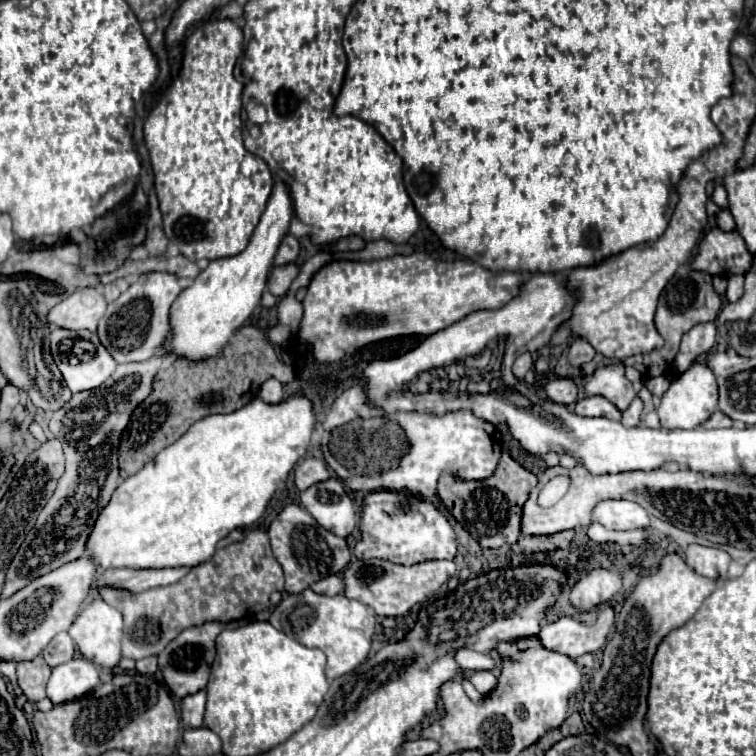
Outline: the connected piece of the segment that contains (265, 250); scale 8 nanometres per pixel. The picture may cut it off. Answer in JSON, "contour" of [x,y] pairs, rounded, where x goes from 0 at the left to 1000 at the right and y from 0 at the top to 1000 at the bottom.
{"contour":[[[365,239],[360,258],[354,263],[354,274],[331,316],[331,324],[310,337],[296,343],[283,343],[278,351],[257,369],[254,380],[246,380],[233,401],[225,409],[230,446],[222,451],[222,462],[246,475],[272,475],[275,470],[286,470],[304,448],[304,443],[333,417],[339,403],[344,401],[347,385],[354,377],[360,345],[373,316],[381,311],[384,292],[389,287],[389,271],[376,239]]]}

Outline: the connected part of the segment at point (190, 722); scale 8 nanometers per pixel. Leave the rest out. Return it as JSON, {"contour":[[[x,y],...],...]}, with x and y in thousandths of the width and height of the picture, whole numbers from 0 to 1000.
{"contour":[[[262,914],[259,919],[249,919],[241,925],[241,954],[249,962],[267,962],[267,948],[270,948],[270,933],[272,933],[272,914]]]}

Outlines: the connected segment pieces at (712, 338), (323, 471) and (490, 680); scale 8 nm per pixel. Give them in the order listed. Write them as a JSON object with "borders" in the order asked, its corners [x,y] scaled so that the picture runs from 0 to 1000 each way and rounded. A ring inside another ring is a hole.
{"borders":[[[[929,427],[915,433],[899,454],[899,464],[894,472],[894,488],[905,493],[913,483],[921,480],[923,472],[937,470],[947,459],[947,430],[944,427]]],[[[405,604],[405,607],[399,607],[389,618],[389,639],[392,639],[392,644],[397,649],[402,649],[410,642],[423,639],[423,636],[429,636],[434,631],[439,631],[439,628],[437,628],[431,612],[423,610],[423,607],[418,607],[418,604]]],[[[624,890],[624,893],[622,893],[622,903],[624,903],[638,919],[646,919],[648,914],[656,911],[659,898],[656,898],[651,890]]]]}

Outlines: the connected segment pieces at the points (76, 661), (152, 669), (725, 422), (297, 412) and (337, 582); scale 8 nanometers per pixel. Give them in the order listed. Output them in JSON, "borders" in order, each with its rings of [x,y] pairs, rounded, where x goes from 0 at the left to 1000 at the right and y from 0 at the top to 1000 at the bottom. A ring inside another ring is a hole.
{"borders":[[[[98,869],[69,885],[63,898],[63,922],[71,933],[108,922],[132,906],[130,885],[111,869]]],[[[190,869],[190,872],[180,874],[180,888],[188,893],[204,893],[209,888],[206,869]]],[[[944,544],[942,552],[937,554],[937,560],[931,560],[929,565],[931,567],[963,567],[968,562],[971,562],[971,557],[963,549],[958,549],[955,544]]],[[[339,525],[317,544],[265,554],[265,560],[257,560],[228,591],[212,597],[201,612],[193,612],[180,628],[153,644],[114,716],[116,737],[132,753],[153,750],[183,755],[259,750],[278,742],[294,710],[307,700],[333,694],[349,679],[365,644],[378,636],[386,618],[405,602],[413,567],[413,533],[402,525],[384,525],[370,536],[354,536]]],[[[434,761],[434,763],[413,771],[410,779],[415,784],[423,784],[423,787],[447,787],[447,784],[452,784],[455,771],[452,771],[452,766],[447,761]]]]}

